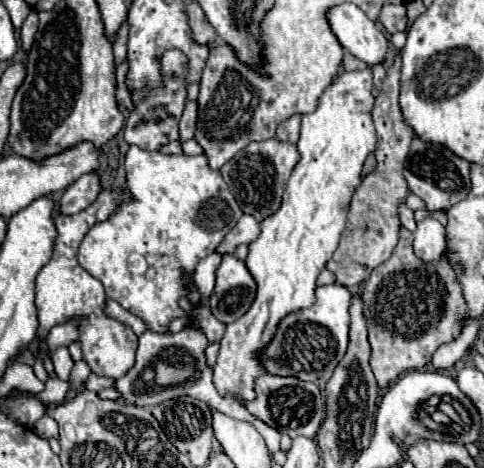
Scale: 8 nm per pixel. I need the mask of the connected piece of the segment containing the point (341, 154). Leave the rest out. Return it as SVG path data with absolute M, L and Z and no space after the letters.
M364 69L364 71L350 71L350 73L344 71L342 75L338 75L338 85L334 85L334 81L330 83L330 87L322 95L318 109L314 113L302 115L300 141L296 143L300 161L296 163L288 179L282 207L260 223L262 229L260 237L248 245L250 251L246 257L246 267L258 283L258 293L248 313L236 319L234 323L226 325L218 363L214 367L214 385L220 393L232 395L234 399L254 399L254 379L258 375L264 375L262 367L258 367L258 357L256 357L258 349L262 349L270 341L270 335L274 335L274 327L280 323L282 317L286 317L290 311L304 309L314 303L316 277L338 247L340 233L344 231L346 215L350 211L350 199L362 183L360 177L362 165L366 157L376 149L376 129L372 123L372 109L374 109L372 71Z

